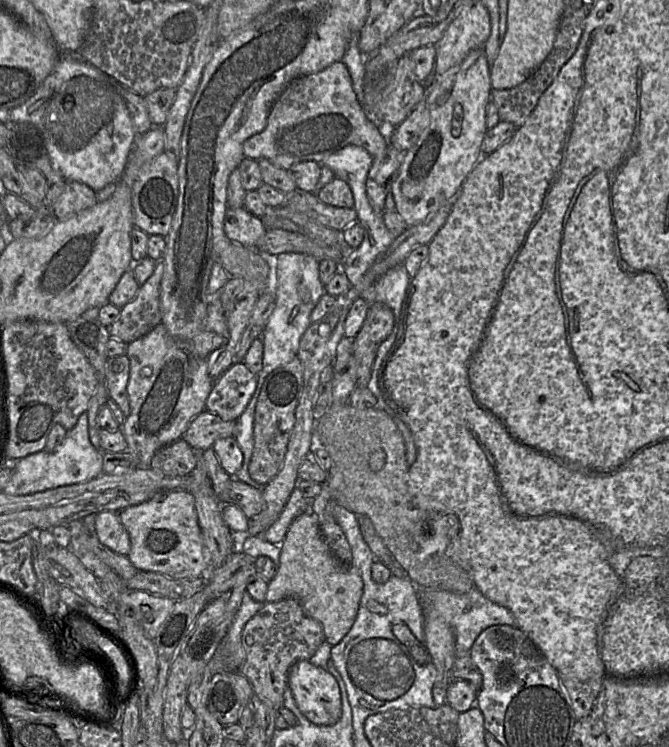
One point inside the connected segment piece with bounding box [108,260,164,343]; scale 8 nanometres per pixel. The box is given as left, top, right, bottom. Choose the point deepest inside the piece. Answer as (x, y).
(137, 318)

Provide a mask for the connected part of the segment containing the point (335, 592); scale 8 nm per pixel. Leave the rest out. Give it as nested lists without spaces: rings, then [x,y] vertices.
[[[302,514],[296,518],[290,525],[280,548],[281,554],[277,563],[277,572],[273,579],[268,582],[265,603],[277,602],[284,598],[297,599],[305,613],[322,625],[325,643],[332,646],[338,644],[351,630],[360,608],[364,583],[359,569],[352,563],[340,562],[334,556],[322,536],[315,514]]]

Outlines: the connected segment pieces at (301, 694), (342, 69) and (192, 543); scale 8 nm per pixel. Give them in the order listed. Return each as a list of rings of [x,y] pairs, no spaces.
[[[298,661],[289,670],[288,688],[300,713],[319,726],[335,725],[342,715],[341,690],[334,675],[309,661]]]
[[[339,61],[324,70],[293,80],[274,102],[263,131],[243,143],[246,158],[268,159],[290,170],[302,161],[321,163],[328,156],[348,146],[365,148],[373,157],[384,157],[388,139],[371,122],[354,91],[347,66]]]
[[[162,491],[148,501],[124,508],[119,516],[130,537],[131,549],[127,557],[137,569],[173,579],[197,578],[208,569],[210,552],[199,526],[192,493]]]

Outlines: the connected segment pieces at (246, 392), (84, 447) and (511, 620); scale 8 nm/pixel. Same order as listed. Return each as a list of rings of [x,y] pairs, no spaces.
[[[236,362],[215,382],[209,393],[205,411],[225,421],[235,421],[246,409],[258,385],[256,374]]]
[[[83,413],[76,425],[67,431],[65,439],[56,450],[44,449],[18,460],[3,491],[9,495],[28,495],[95,479],[104,473],[103,455],[104,451],[95,448],[90,441],[88,418]]]
[[[475,587],[465,594],[455,594],[448,591],[436,590],[436,589],[421,589],[421,592],[419,594],[419,603],[423,610],[424,624],[425,624],[425,611],[427,611],[427,608],[431,608],[436,609],[438,613],[451,626],[451,628],[454,631],[456,639],[456,647],[455,647],[456,658],[460,658],[469,654],[475,640],[477,639],[479,634],[485,629],[498,625],[509,625],[517,627],[516,620],[513,614],[508,609],[491,602]]]

